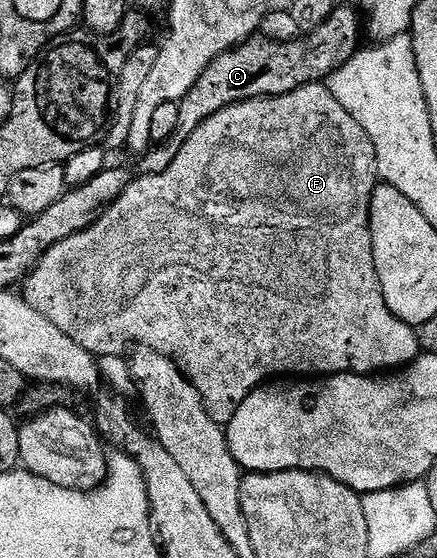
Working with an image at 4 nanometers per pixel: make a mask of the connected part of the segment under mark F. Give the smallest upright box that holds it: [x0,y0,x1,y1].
[20,83,418,425]

